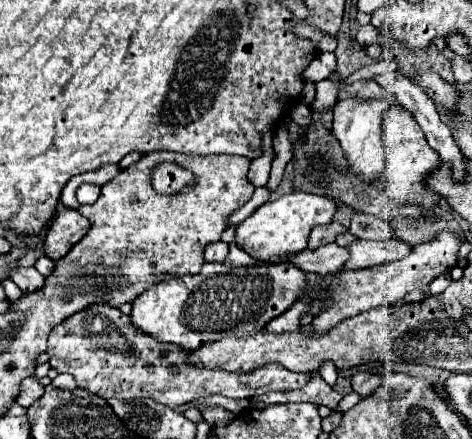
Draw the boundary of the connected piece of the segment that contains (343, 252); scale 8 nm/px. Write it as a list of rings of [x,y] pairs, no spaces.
[[[336,242],[320,246],[318,250],[304,250],[296,256],[292,256],[292,264],[302,268],[304,272],[338,272],[344,266],[344,260],[348,260],[348,250],[340,248]]]

